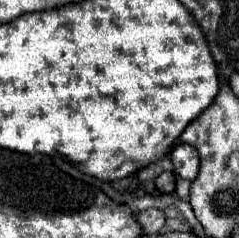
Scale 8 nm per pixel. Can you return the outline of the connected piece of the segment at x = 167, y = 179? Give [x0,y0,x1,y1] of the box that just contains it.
[156,171,176,193]

